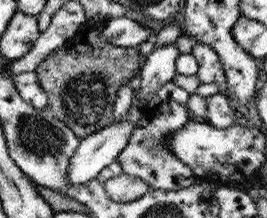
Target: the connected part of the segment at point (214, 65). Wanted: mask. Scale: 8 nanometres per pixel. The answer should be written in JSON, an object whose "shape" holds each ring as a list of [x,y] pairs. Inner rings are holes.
{"shape":[[[196,41],[192,46],[191,54],[197,59],[198,71],[196,76],[201,84],[215,84],[222,90],[226,90],[227,77],[225,76],[222,64],[217,52],[209,45]]]}

